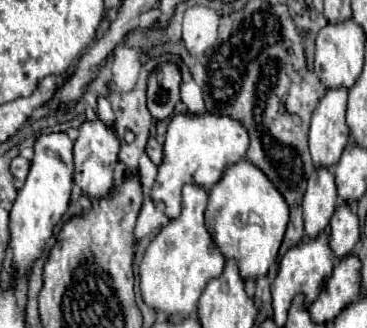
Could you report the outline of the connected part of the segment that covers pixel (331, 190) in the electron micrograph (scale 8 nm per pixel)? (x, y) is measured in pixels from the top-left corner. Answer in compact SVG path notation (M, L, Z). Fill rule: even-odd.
M317 167L311 177L303 197L303 217L305 217L305 235L315 237L329 225L329 219L339 203L335 175L327 167Z

